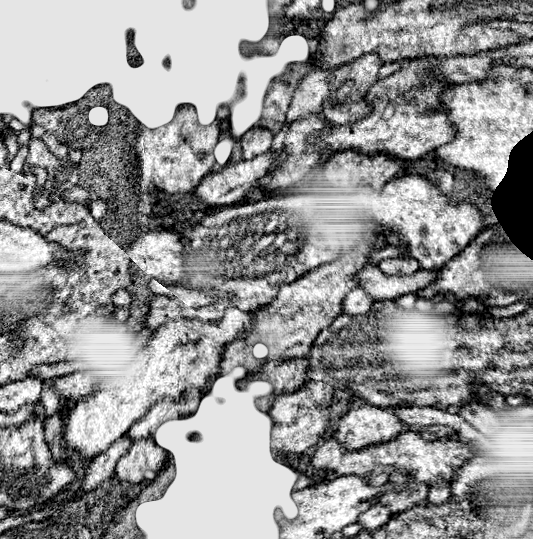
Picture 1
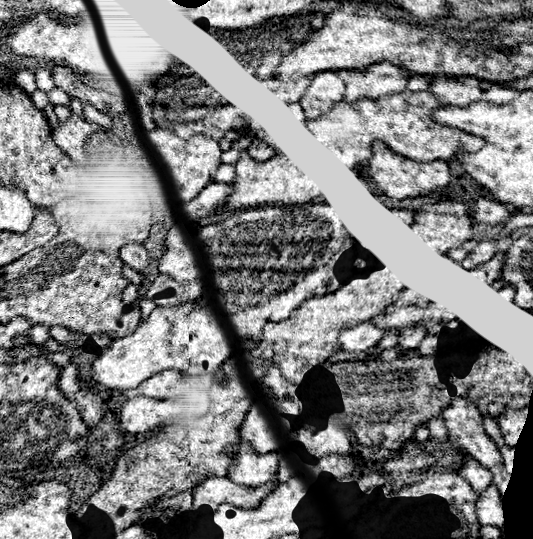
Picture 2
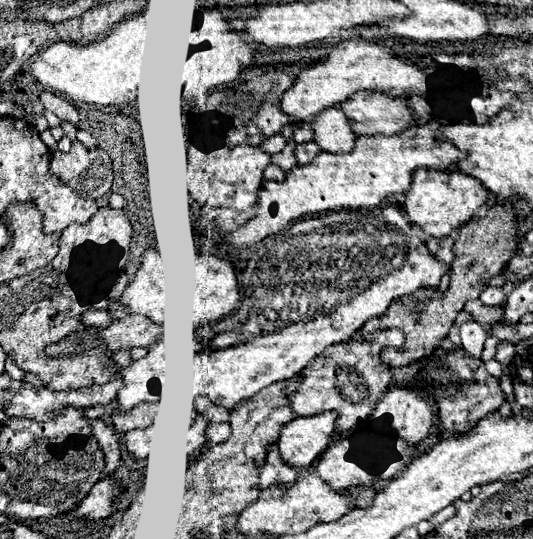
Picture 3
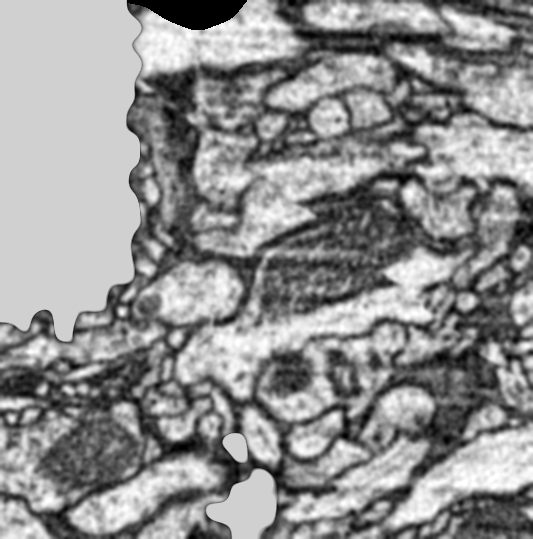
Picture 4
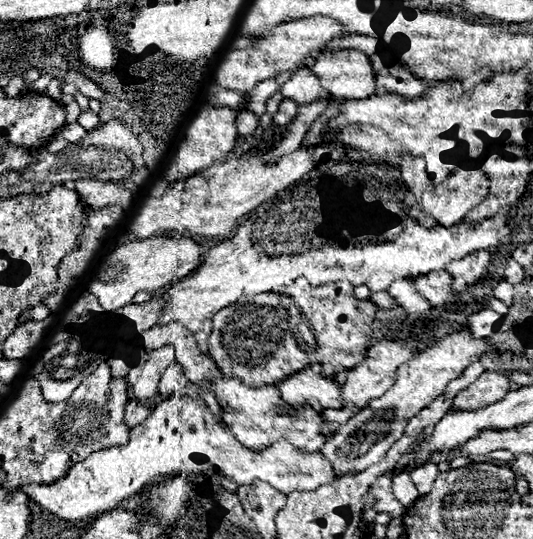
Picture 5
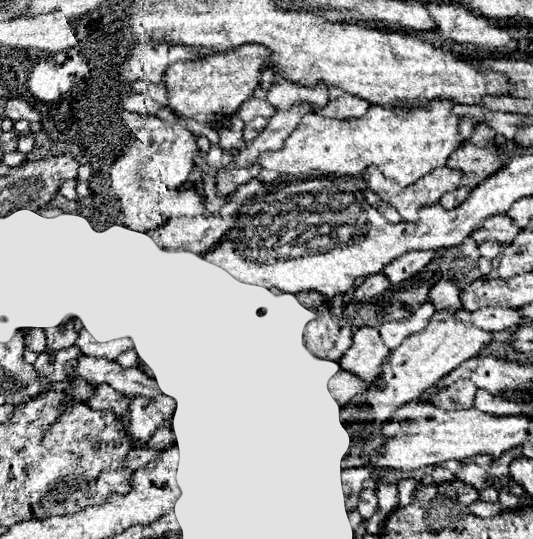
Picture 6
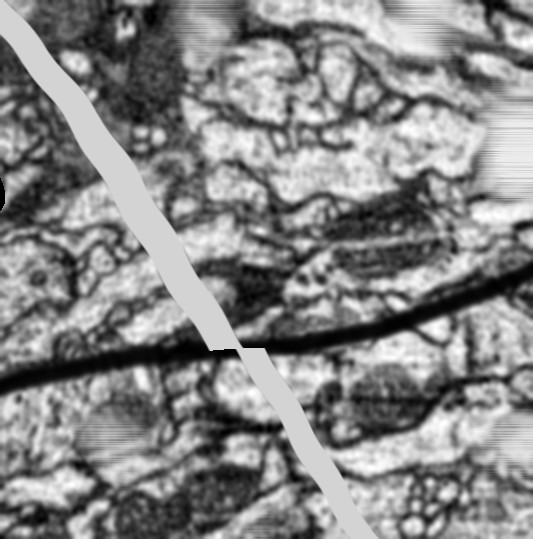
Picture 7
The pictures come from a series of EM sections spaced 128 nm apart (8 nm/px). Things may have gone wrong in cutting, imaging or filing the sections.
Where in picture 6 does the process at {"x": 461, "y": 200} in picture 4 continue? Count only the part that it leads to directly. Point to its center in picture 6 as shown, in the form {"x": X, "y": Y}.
{"x": 407, "y": 201}

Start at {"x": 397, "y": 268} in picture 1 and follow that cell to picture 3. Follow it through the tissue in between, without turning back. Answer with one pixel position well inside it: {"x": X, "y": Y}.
{"x": 489, "y": 317}

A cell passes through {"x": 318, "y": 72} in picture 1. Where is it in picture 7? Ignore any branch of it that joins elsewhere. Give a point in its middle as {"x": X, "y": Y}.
{"x": 304, "y": 111}

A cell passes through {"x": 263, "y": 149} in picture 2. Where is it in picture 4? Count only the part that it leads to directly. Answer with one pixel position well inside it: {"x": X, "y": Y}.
{"x": 300, "y": 137}

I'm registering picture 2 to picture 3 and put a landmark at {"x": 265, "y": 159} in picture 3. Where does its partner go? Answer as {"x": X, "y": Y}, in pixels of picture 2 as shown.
{"x": 209, "y": 155}

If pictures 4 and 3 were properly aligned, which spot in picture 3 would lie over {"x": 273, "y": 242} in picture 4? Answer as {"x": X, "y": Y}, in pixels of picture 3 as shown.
{"x": 268, "y": 244}

